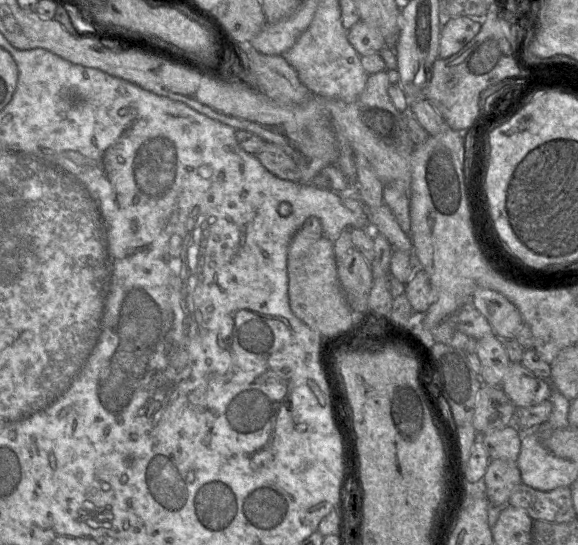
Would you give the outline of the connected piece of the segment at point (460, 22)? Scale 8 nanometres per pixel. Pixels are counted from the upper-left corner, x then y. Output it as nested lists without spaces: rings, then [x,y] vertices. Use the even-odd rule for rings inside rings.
[[[469,16],[443,18],[439,57],[449,58],[460,52],[481,30],[478,20]]]

